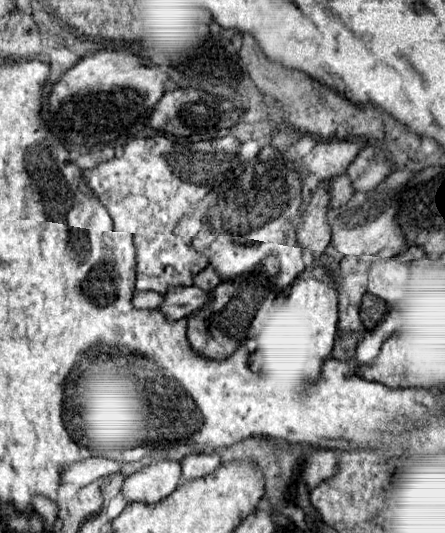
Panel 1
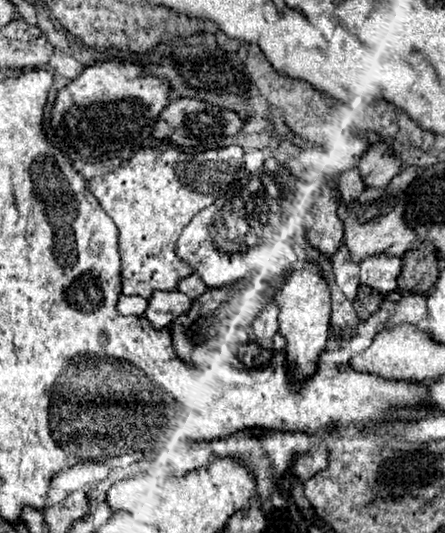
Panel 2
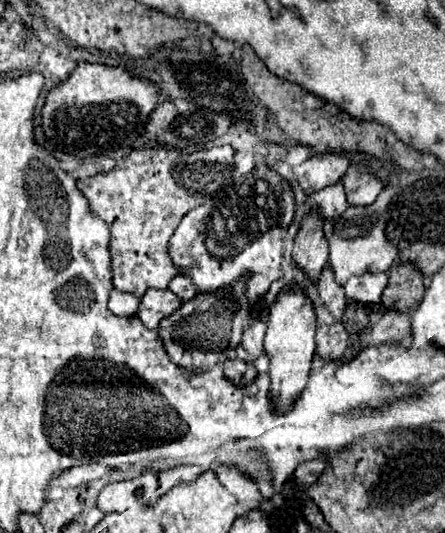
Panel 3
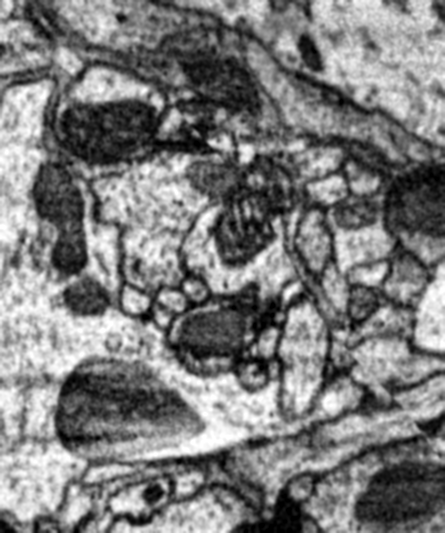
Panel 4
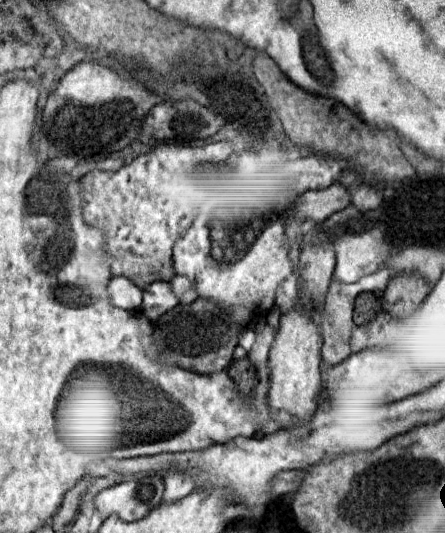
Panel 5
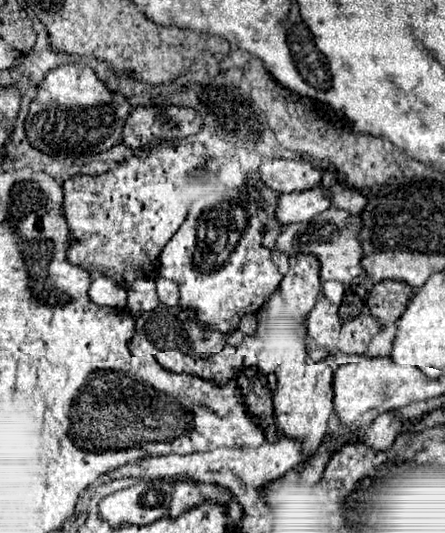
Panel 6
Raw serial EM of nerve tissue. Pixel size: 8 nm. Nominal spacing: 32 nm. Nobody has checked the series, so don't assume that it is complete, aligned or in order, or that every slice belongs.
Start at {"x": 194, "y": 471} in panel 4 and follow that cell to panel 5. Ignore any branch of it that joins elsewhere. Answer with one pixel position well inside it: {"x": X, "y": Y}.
{"x": 177, "y": 486}

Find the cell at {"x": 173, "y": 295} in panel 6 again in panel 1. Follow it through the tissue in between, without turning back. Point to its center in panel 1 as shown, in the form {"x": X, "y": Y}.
{"x": 210, "y": 278}

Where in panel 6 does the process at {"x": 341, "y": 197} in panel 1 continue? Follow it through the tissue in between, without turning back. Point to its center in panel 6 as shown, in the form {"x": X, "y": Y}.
{"x": 296, "y": 208}

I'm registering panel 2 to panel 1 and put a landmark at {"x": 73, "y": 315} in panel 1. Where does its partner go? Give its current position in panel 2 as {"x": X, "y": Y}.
{"x": 59, "y": 321}

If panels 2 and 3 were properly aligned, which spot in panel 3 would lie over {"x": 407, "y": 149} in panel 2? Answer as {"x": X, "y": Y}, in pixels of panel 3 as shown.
{"x": 394, "y": 163}

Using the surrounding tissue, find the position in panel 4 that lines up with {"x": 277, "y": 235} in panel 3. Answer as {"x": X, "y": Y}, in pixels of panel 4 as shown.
{"x": 281, "y": 222}

